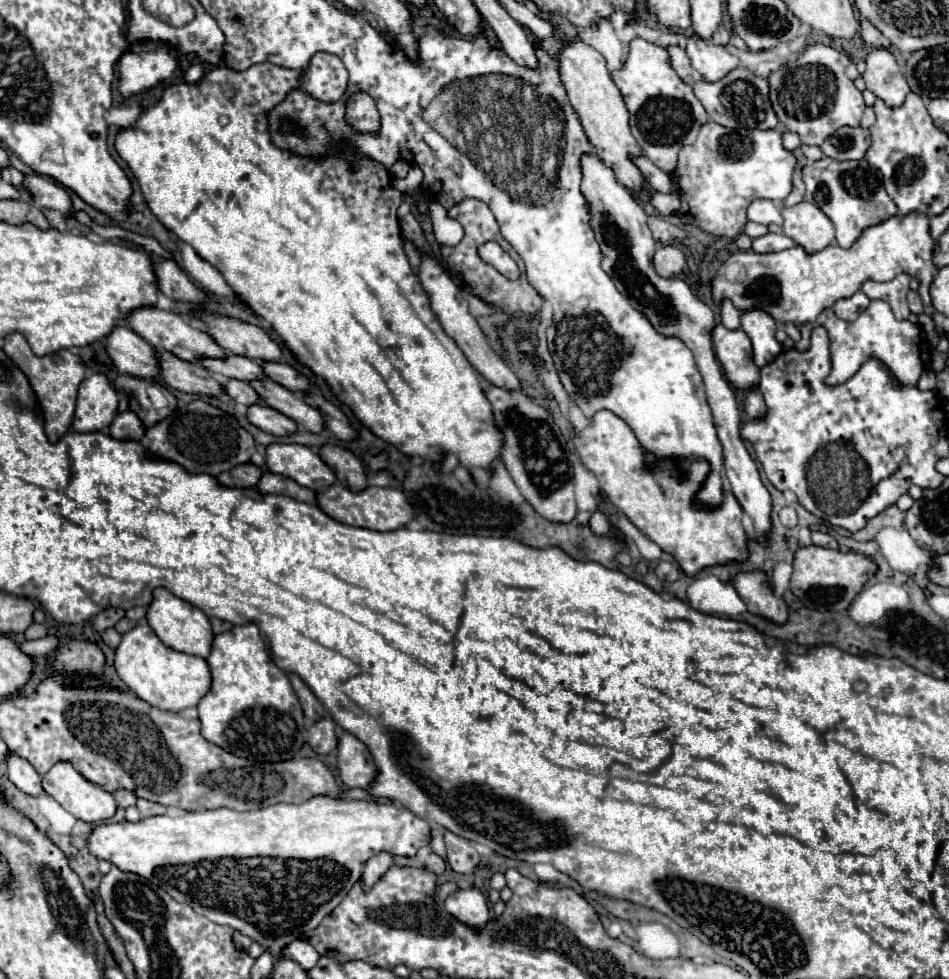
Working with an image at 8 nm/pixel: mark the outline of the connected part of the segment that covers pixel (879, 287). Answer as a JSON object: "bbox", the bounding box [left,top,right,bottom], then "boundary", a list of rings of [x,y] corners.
{"bbox":[862,274,910,320],"boundary":[[[898,274],[894,280],[890,282],[864,282],[862,284],[862,292],[874,300],[884,300],[892,306],[894,316],[898,320],[906,320],[910,316],[908,304],[906,304],[906,294],[908,294],[908,284],[910,284],[910,276],[908,274]]]}

